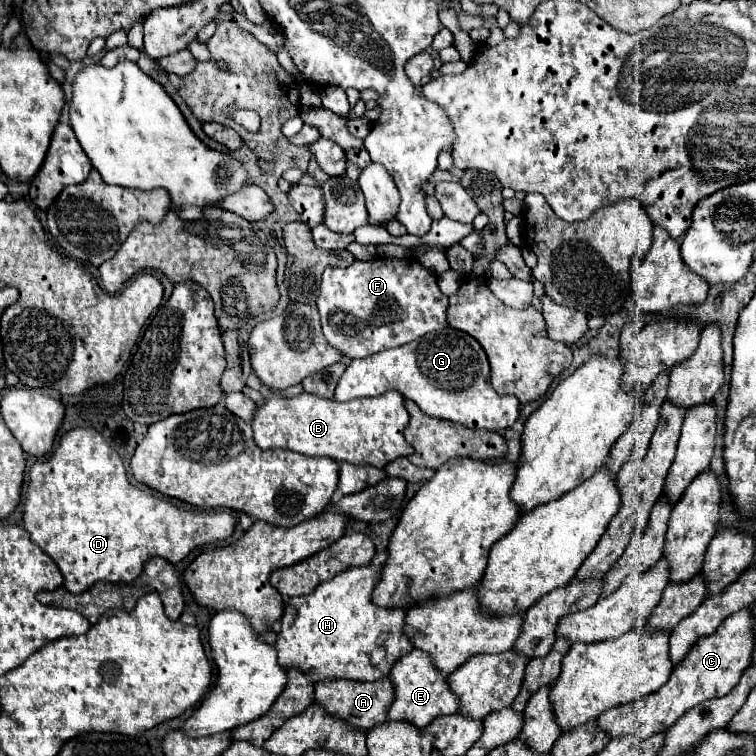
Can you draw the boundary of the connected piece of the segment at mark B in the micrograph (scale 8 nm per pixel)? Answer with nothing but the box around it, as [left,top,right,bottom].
[251,390,411,468]

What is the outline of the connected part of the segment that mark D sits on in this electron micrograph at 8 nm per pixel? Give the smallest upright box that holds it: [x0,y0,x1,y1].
[23,428,235,594]

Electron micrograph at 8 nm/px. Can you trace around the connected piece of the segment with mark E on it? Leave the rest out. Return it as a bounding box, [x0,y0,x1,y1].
[389,648,461,728]

